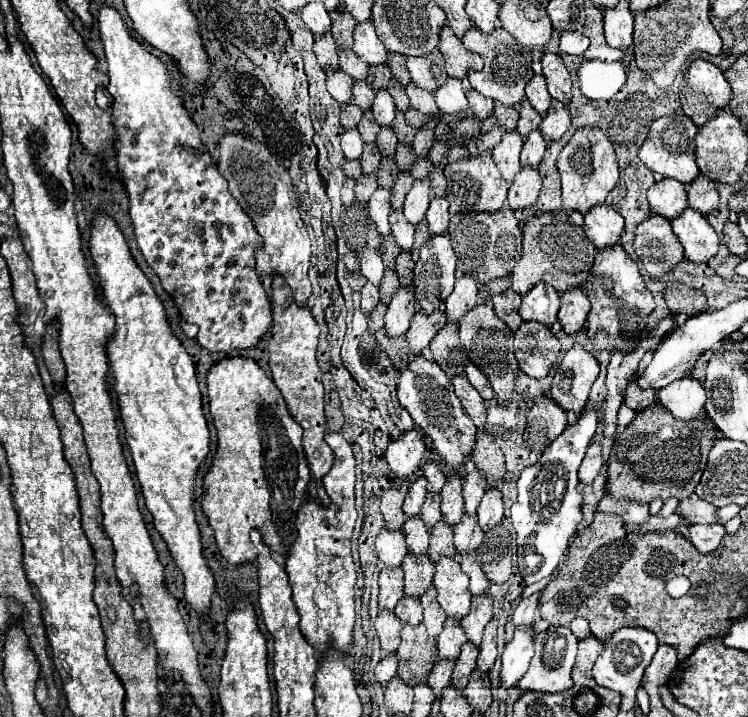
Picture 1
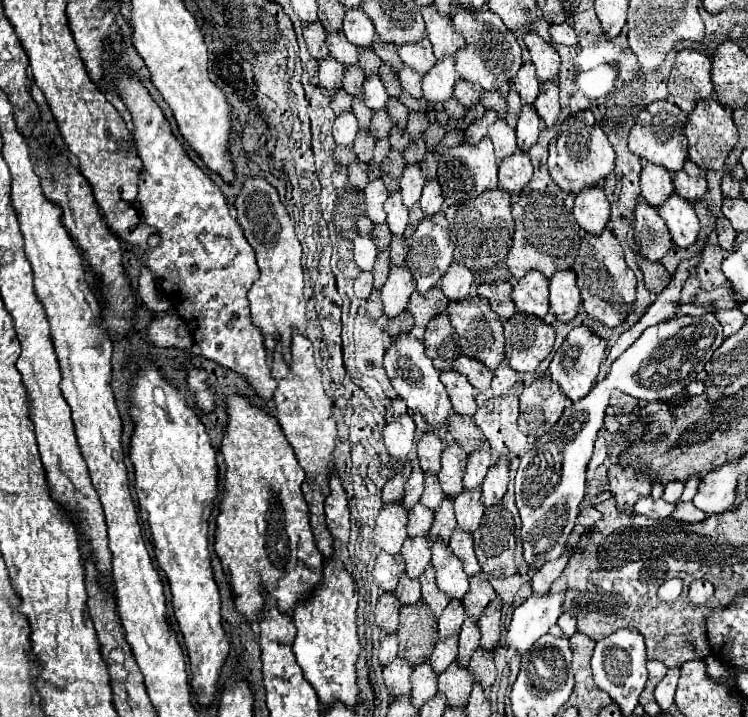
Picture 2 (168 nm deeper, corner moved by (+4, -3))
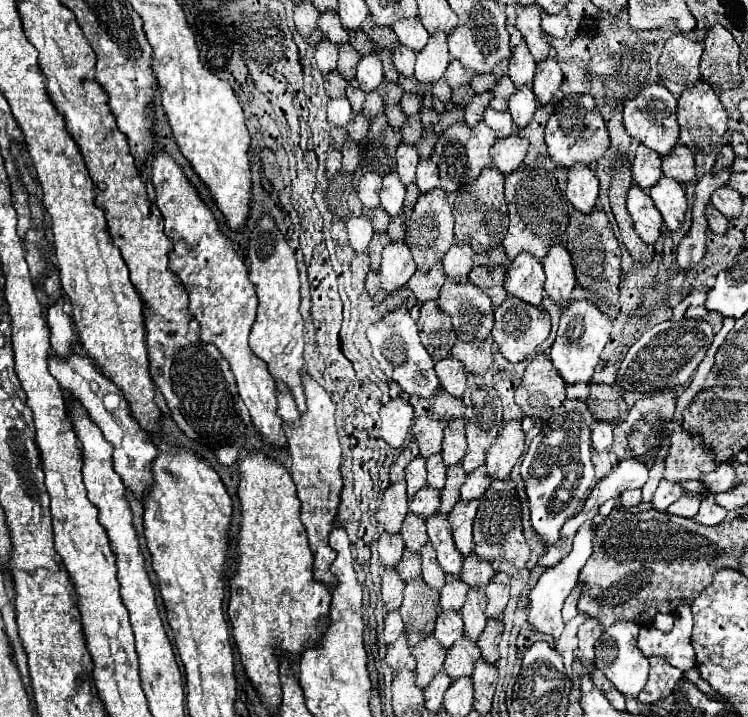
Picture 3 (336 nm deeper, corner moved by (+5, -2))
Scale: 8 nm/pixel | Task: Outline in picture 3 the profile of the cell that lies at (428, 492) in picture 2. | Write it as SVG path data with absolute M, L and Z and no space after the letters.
M433 455L427 459L427 485L441 491L445 485L445 465L441 455Z

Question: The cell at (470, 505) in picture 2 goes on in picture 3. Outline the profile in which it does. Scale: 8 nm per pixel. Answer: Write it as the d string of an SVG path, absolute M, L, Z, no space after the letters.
M485 467L475 469L475 473L467 475L467 481L461 487L461 501L473 501L473 499L481 499L483 493L489 489L491 481L487 477Z

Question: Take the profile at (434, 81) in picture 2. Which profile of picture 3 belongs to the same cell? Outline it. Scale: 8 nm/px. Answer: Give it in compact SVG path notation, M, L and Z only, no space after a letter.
M435 33L429 37L427 47L417 53L415 63L415 79L419 83L435 83L439 81L449 65L449 51L447 51L447 35Z

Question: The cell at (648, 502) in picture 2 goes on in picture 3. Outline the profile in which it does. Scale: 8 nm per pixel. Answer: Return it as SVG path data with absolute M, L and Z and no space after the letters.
M631 489L631 491L625 491L621 497L619 497L621 505L627 507L627 509L639 509L643 503L641 503L641 489Z

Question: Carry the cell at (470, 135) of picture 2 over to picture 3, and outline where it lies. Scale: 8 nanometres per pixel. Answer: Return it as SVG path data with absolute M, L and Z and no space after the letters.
M491 91L475 95L471 99L471 103L467 105L467 109L465 109L465 123L471 125L471 127L475 127L481 121L481 117L483 117L485 109L489 107L489 103L491 103Z

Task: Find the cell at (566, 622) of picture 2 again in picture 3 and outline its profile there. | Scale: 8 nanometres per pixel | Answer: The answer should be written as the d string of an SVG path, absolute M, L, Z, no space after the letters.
M575 587L573 593L567 597L567 601L563 605L563 621L565 623L569 623L577 615L577 597L579 597L579 593L577 593L577 587Z

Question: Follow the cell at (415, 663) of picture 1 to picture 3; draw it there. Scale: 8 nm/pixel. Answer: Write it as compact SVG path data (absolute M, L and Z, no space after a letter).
M423 577L411 579L403 591L403 605L399 609L405 623L405 637L415 647L423 637L433 633L439 617L439 593L423 583Z

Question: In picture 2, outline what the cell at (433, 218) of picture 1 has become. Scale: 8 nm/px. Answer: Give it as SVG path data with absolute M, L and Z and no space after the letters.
M426 180L424 190L422 190L422 196L420 196L420 206L422 206L424 214L426 216L432 216L432 214L440 212L442 202L444 202L444 196L442 196L440 184L436 180Z

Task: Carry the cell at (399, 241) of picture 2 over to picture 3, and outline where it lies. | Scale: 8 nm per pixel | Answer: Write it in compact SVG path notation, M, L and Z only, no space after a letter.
M403 213L401 215L397 215L395 219L391 219L391 223L389 223L389 229L387 229L387 235L389 235L389 239L393 241L393 243L399 243L399 241L403 241L403 237L405 237L405 217L403 217Z

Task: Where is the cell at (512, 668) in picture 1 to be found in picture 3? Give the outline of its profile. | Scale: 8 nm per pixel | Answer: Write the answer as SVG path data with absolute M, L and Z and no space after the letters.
M585 521L583 527L579 529L579 533L575 535L575 541L573 541L573 549L567 557L563 557L563 561L551 569L545 569L543 575L539 577L537 585L529 591L527 599L529 599L529 605L527 605L527 621L529 625L535 625L535 629L539 633L547 633L547 635L553 635L555 639L563 633L563 621L561 621L561 607L567 599L567 595L571 593L571 589L577 585L577 575L579 575L579 569L587 563L587 559L591 557L591 545L593 545L593 523L591 521Z

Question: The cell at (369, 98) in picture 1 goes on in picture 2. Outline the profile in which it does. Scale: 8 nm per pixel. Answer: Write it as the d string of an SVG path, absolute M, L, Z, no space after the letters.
M358 64L346 66L344 76L342 76L342 88L344 88L348 94L352 94L352 96L362 94L362 82L364 82L364 78L366 78L366 74L362 72L362 68L360 68Z

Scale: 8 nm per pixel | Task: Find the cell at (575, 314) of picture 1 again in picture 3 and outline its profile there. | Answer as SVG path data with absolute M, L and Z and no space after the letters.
M551 245L547 257L543 259L543 269L547 275L547 297L551 297L559 305L567 305L575 287L575 273L567 249L563 245Z

